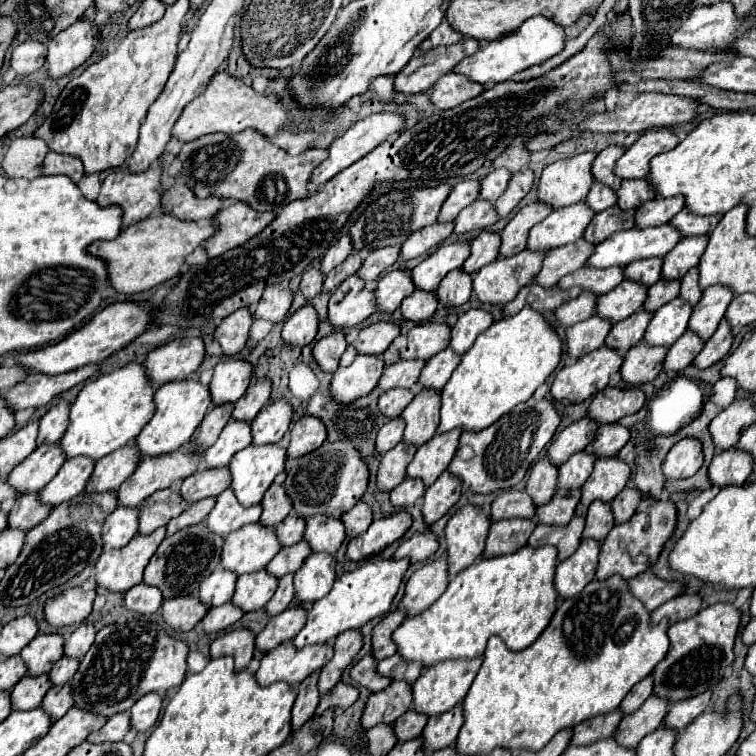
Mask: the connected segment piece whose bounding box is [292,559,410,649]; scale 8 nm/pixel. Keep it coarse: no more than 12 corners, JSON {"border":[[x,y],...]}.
{"border":[[366,563],[312,605],[294,647],[388,613],[408,565]]}

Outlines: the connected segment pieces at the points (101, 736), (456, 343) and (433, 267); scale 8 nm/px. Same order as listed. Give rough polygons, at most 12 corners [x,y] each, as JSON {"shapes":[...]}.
{"shapes":[[[118,713],[104,727],[92,731],[86,741],[122,741],[130,729],[126,713]],[[470,309],[458,317],[450,349],[464,355],[492,325],[492,315]],[[470,243],[440,245],[412,269],[420,291],[436,291],[440,279],[460,269]]]}

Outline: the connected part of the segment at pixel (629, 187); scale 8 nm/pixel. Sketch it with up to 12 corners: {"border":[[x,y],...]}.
{"border":[[626,179],[616,191],[622,211],[634,209],[654,193],[644,179]]}

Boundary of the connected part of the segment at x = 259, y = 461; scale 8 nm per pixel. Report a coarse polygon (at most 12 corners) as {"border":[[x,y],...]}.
{"border":[[280,445],[246,447],[228,465],[230,489],[258,505],[284,471]]}

